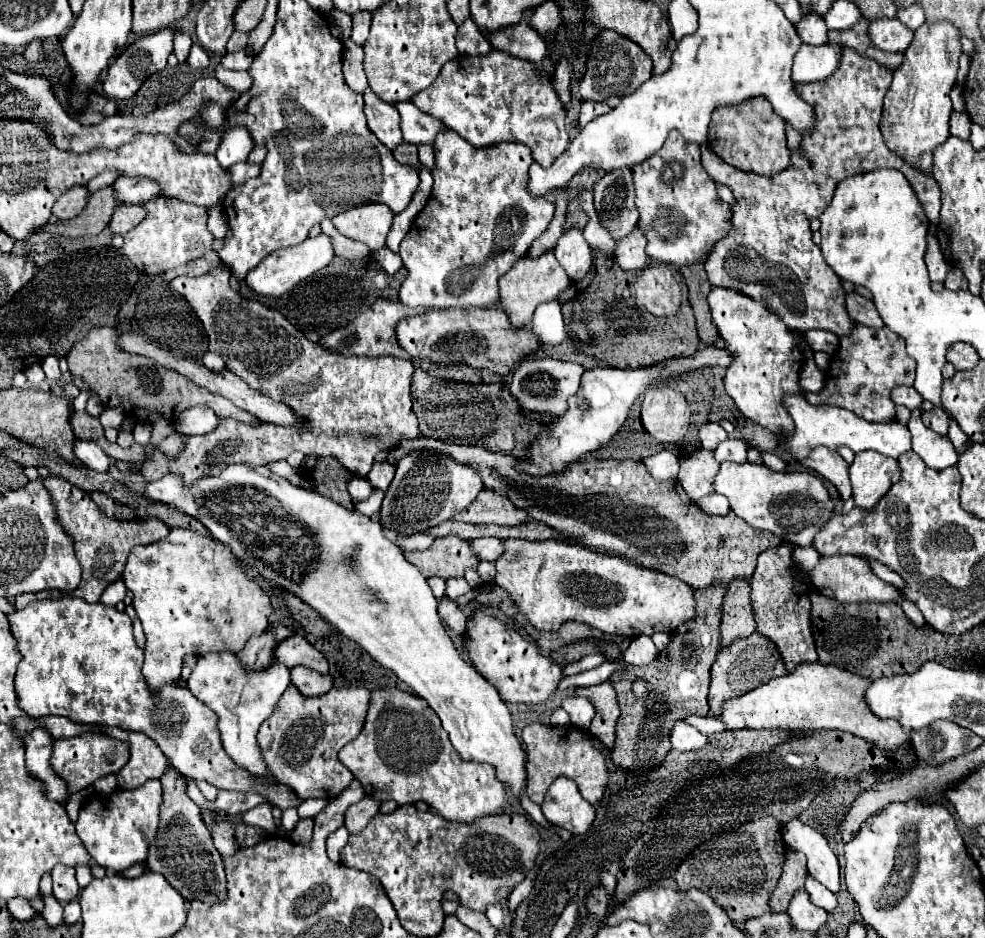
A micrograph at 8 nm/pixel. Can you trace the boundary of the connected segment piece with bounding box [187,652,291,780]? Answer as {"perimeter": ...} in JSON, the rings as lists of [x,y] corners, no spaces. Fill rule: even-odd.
{"perimeter":[[[215,652],[201,656],[193,668],[191,678],[187,680],[187,688],[219,716],[217,728],[221,732],[225,752],[251,774],[267,776],[271,780],[273,776],[265,768],[255,736],[261,722],[271,716],[279,696],[289,684],[289,668],[275,664],[265,672],[245,672],[233,652]]]}

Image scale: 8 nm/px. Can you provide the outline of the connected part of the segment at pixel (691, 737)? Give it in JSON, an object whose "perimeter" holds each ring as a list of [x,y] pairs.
{"perimeter":[[[683,720],[677,722],[671,730],[671,748],[679,750],[679,752],[689,752],[689,750],[699,750],[707,744],[707,736],[703,736],[701,732],[697,732],[693,726],[685,724]]]}

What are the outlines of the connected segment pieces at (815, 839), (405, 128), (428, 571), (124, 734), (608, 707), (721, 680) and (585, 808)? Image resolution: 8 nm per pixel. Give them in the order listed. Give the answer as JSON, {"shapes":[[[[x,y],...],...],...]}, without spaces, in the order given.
{"shapes":[[[[791,820],[783,826],[783,840],[793,846],[793,850],[803,852],[807,858],[807,870],[813,878],[825,884],[831,892],[840,890],[840,866],[837,856],[829,848],[827,838],[809,824]]],[[[399,102],[395,104],[395,108],[401,114],[401,132],[405,142],[411,142],[415,146],[421,146],[421,144],[433,146],[435,136],[443,130],[449,130],[437,118],[423,114],[413,102]]],[[[457,536],[437,538],[429,550],[423,552],[403,552],[405,558],[419,568],[425,578],[439,576],[439,578],[455,578],[463,576],[467,568],[477,566],[477,556],[471,550],[467,540]]],[[[101,726],[100,730],[109,737],[129,742],[131,746],[131,760],[117,774],[119,788],[137,788],[151,778],[161,778],[167,758],[151,738],[139,732],[121,730],[117,726]]],[[[601,682],[589,688],[575,688],[577,696],[585,696],[595,706],[595,726],[589,726],[589,732],[597,736],[607,748],[615,742],[615,724],[621,714],[611,682]]],[[[753,632],[747,638],[737,638],[731,646],[719,650],[715,664],[711,666],[711,688],[709,688],[711,712],[717,714],[723,700],[741,696],[749,690],[761,686],[763,682],[783,676],[783,674],[787,674],[787,670],[785,670],[783,656],[779,654],[775,642],[771,642],[767,636],[763,636],[759,632]]],[[[555,778],[541,804],[545,818],[571,834],[585,834],[595,820],[595,808],[579,794],[579,788],[569,778]]]]}

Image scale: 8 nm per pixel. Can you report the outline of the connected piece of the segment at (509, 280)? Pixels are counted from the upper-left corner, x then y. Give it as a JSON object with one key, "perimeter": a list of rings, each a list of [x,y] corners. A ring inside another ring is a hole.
{"perimeter":[[[553,252],[543,254],[539,260],[521,258],[507,274],[503,274],[499,278],[499,306],[505,310],[505,314],[511,322],[511,328],[523,330],[523,326],[527,326],[531,322],[535,308],[541,302],[555,300],[559,296],[559,292],[565,290],[567,286],[569,286],[569,278],[567,278],[565,270],[559,266],[559,262],[555,260]]]}

